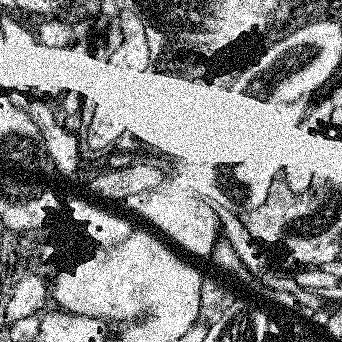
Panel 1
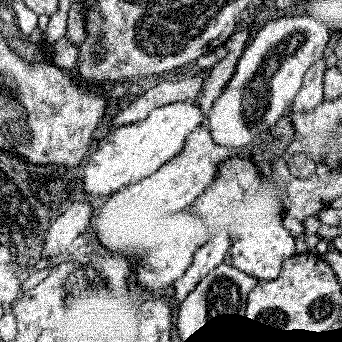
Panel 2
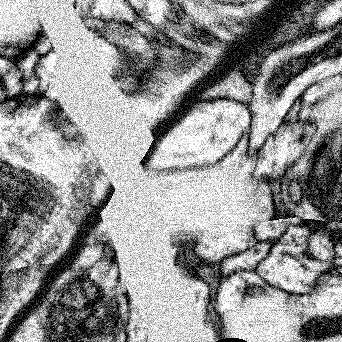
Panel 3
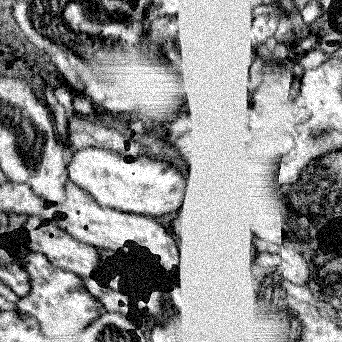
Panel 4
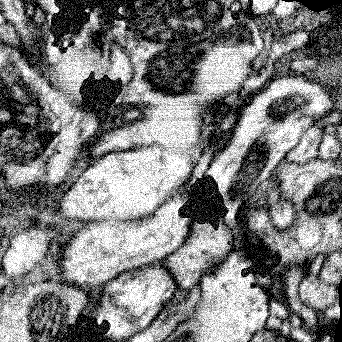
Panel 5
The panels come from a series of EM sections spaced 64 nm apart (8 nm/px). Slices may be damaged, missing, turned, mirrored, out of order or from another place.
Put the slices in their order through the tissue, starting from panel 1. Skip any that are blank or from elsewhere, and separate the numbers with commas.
1, 5, 2, 4, 3

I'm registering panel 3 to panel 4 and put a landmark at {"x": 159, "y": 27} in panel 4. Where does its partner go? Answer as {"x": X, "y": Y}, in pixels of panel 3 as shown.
{"x": 119, "y": 34}

